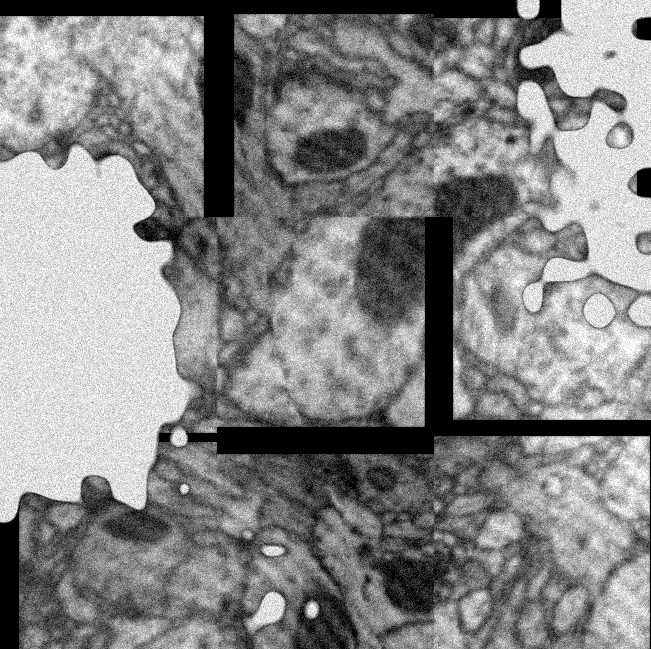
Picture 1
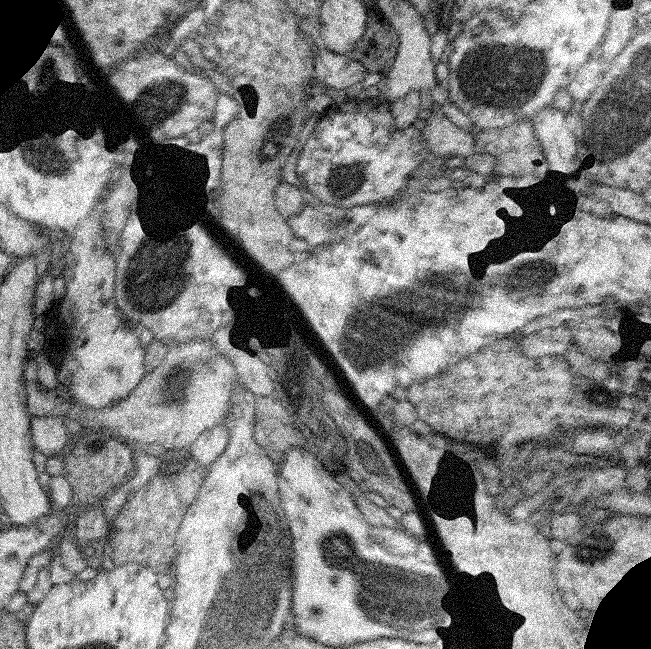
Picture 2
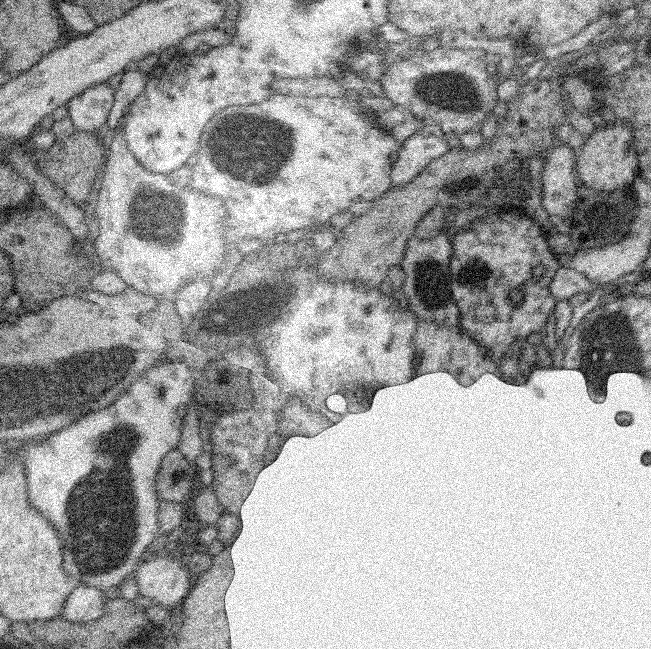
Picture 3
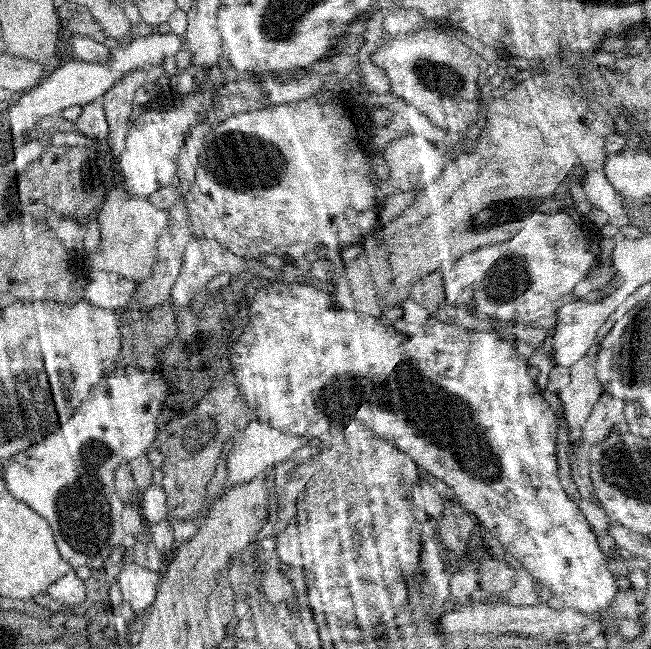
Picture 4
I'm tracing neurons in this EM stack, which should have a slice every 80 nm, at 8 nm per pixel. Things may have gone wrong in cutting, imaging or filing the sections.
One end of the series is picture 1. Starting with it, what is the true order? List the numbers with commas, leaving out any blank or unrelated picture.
1, 4, 2, 3

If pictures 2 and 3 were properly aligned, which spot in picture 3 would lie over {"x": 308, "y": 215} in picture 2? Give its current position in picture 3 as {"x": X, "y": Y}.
{"x": 427, "y": 258}

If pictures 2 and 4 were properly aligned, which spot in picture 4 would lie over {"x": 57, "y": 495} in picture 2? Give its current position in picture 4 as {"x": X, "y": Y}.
{"x": 35, "y": 146}

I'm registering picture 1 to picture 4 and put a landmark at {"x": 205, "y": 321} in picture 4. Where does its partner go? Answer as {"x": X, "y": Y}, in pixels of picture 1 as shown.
{"x": 288, "y": 471}

